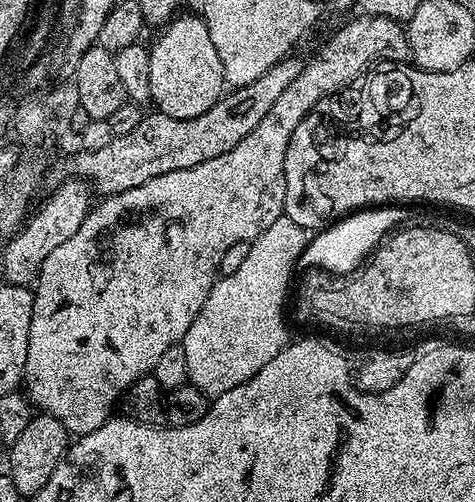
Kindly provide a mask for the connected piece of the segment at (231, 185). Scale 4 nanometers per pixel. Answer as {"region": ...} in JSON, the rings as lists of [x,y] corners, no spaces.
{"region":[[[359,16],[357,18],[337,29],[320,46],[319,53],[311,61],[308,59],[304,63],[301,74],[297,74],[297,78],[293,78],[293,82],[289,82],[289,86],[285,86],[281,98],[277,98],[277,102],[273,102],[269,114],[265,114],[265,118],[261,118],[261,122],[257,122],[257,126],[253,126],[253,130],[249,130],[249,134],[245,134],[245,138],[241,138],[241,142],[237,142],[237,146],[233,146],[233,150],[229,150],[229,154],[209,158],[209,162],[201,162],[201,166],[189,166],[189,170],[173,170],[173,174],[161,174],[157,178],[149,178],[149,182],[145,182],[141,186],[133,186],[133,190],[125,190],[116,196],[100,199],[92,207],[85,222],[81,222],[78,230],[65,242],[61,242],[61,246],[57,246],[57,250],[52,250],[49,258],[45,258],[45,262],[41,262],[41,270],[33,284],[35,301],[33,302],[33,318],[29,322],[29,354],[25,358],[25,374],[23,375],[25,391],[31,397],[32,405],[40,413],[57,418],[57,422],[61,422],[61,426],[65,426],[68,433],[74,434],[76,437],[89,434],[93,430],[97,430],[97,426],[112,419],[114,412],[111,411],[117,408],[122,401],[123,393],[127,388],[133,386],[133,382],[137,382],[143,376],[152,375],[161,354],[165,354],[165,350],[169,350],[169,346],[180,343],[185,338],[189,326],[193,326],[193,318],[197,318],[201,306],[205,306],[205,298],[209,298],[209,290],[216,282],[225,250],[229,250],[229,246],[233,246],[233,242],[257,239],[261,233],[269,230],[269,226],[273,226],[273,222],[277,222],[279,216],[283,215],[285,150],[289,138],[293,138],[293,130],[297,130],[297,126],[305,119],[307,112],[313,110],[313,106],[317,106],[317,102],[321,102],[327,96],[334,96],[342,88],[346,88],[351,81],[356,80],[376,61],[407,62],[411,60],[407,29],[400,21],[391,20],[388,16]]]}

